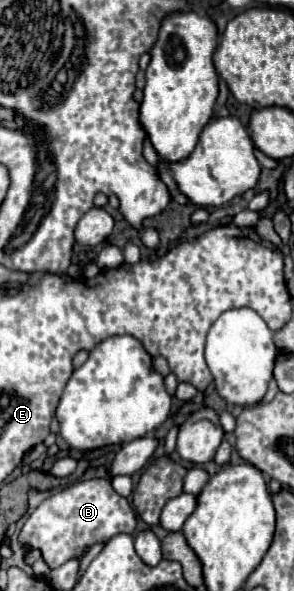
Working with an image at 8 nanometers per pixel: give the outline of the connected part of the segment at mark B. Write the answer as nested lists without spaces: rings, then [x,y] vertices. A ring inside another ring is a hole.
[[[87,479],[73,483],[45,499],[25,521],[19,533],[19,543],[21,547],[41,551],[41,557],[49,567],[61,567],[71,559],[83,559],[95,543],[105,543],[119,533],[133,535],[135,527],[135,511],[131,511],[125,497],[115,493],[111,481]]]

